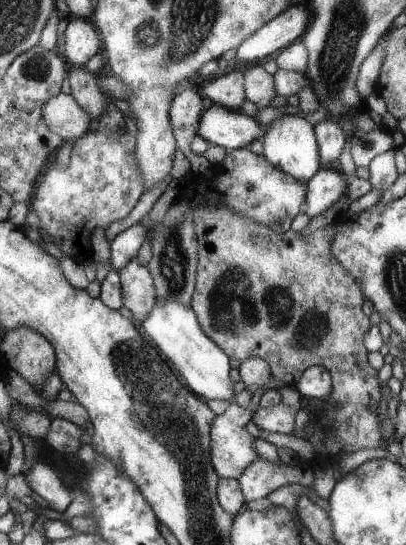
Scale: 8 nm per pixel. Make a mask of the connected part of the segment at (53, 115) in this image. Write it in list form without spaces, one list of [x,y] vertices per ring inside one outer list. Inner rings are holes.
[[[63,92],[49,98],[41,110],[45,126],[63,141],[75,143],[96,126],[72,96]]]

